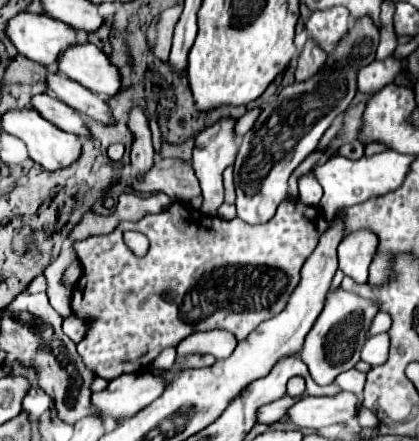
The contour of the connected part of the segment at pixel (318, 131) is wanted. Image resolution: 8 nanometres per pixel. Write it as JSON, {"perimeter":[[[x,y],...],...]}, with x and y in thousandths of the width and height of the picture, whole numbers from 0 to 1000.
{"perimeter":[[[854,41],[831,77],[783,122],[764,163],[730,186],[683,195],[673,209],[644,222],[606,290],[582,304],[568,358],[558,367],[563,476],[573,499],[592,508],[630,508],[659,485],[663,463],[687,444],[687,404],[697,390],[730,363],[740,345],[749,345],[792,272],[821,254],[850,218],[850,168],[864,150],[897,132],[902,91],[907,77],[888,41]]]}

